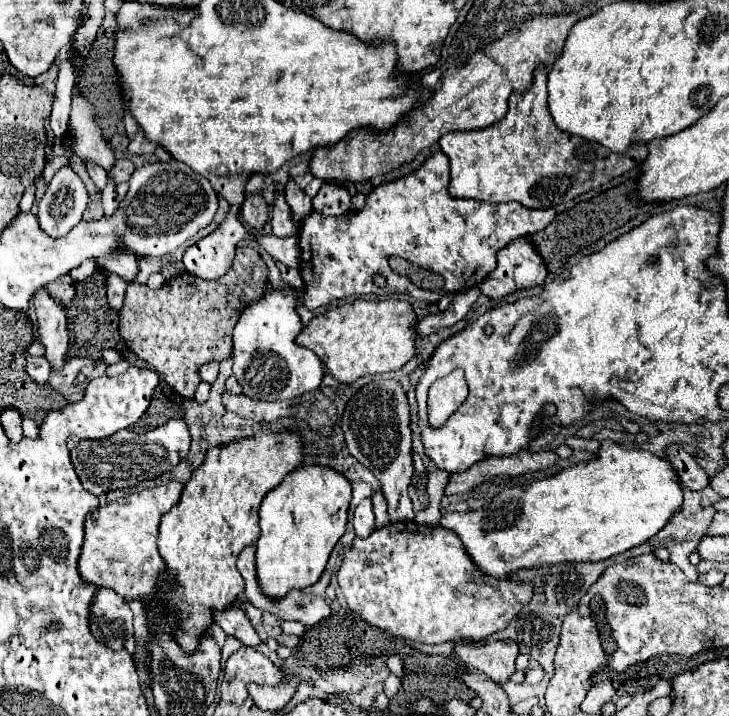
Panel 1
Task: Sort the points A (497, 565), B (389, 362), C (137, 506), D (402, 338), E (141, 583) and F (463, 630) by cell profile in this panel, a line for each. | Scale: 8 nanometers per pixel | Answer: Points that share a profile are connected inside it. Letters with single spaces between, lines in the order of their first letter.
A
B D
C E
F

